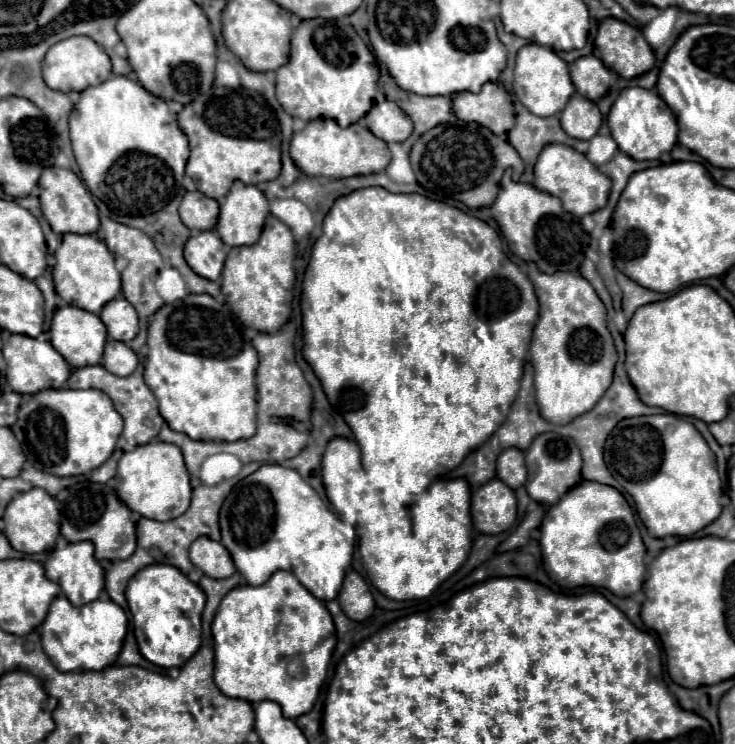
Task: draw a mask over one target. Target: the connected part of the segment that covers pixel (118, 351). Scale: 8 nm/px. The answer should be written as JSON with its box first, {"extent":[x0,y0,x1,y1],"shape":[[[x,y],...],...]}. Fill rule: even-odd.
{"extent":[101,338,137,376],"shape":[[[109,338],[105,344],[105,356],[101,364],[115,376],[129,376],[137,368],[137,356],[129,344]]]}

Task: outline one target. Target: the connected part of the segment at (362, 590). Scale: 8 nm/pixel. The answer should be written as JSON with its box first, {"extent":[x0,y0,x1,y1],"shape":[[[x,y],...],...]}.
{"extent":[337,570,375,622],"shape":[[[355,570],[347,572],[343,588],[337,596],[337,602],[339,602],[341,610],[347,614],[347,618],[357,620],[357,622],[367,620],[375,608],[375,602],[373,602],[367,582]]]}

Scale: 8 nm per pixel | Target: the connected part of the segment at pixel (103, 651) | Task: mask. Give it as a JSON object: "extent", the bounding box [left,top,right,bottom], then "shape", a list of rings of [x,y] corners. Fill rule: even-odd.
{"extent":[41,596,127,670],"shape":[[[57,596],[41,624],[41,644],[51,662],[63,670],[103,670],[111,666],[121,650],[127,632],[127,616],[121,606],[107,598],[97,598],[85,606],[73,606],[65,596]]]}

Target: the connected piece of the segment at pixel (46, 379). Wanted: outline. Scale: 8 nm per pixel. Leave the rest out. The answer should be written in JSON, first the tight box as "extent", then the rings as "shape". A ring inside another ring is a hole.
{"extent":[1,328,71,394],"shape":[[[1,328],[2,353],[7,362],[6,380],[9,382],[9,386],[19,394],[35,394],[45,388],[63,388],[71,374],[71,366],[53,348],[50,340],[41,341],[42,334],[44,334],[44,330],[41,330],[41,334],[37,338],[29,338],[25,334],[11,334],[9,330]]]}

